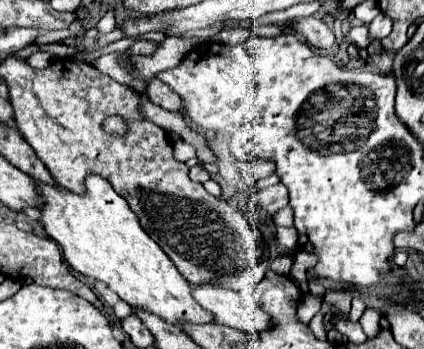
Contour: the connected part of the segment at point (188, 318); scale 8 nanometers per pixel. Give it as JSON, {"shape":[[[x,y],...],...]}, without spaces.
{"shape":[[[91,174],[85,180],[87,194],[79,196],[65,188],[47,186],[37,182],[43,196],[43,206],[39,208],[43,214],[43,226],[61,250],[69,266],[91,278],[103,282],[107,288],[115,290],[123,302],[131,308],[141,308],[149,314],[159,316],[167,324],[209,324],[215,322],[215,316],[205,312],[191,296],[191,284],[183,278],[183,274],[173,266],[169,256],[147,236],[141,228],[137,216],[131,212],[127,200],[113,190],[113,186],[101,178]]]}

